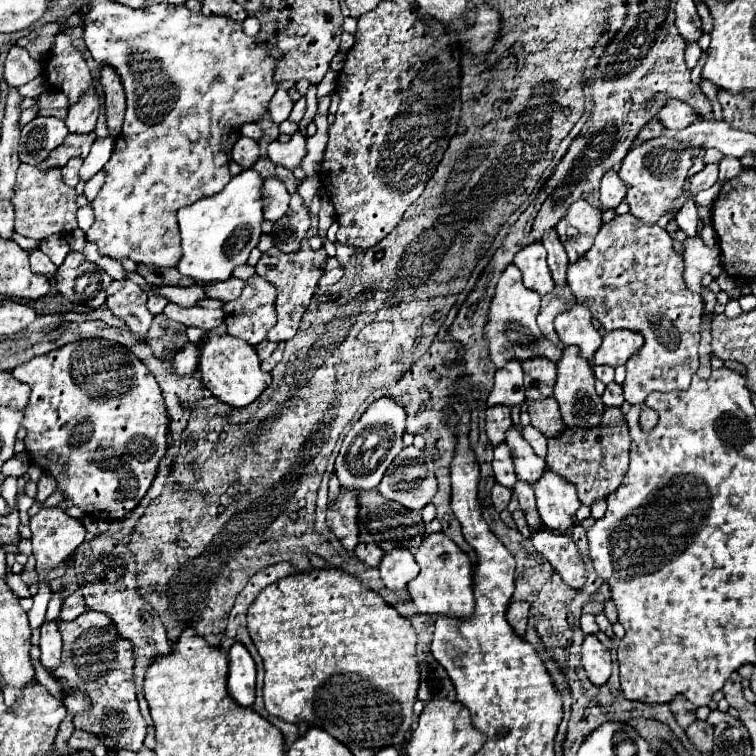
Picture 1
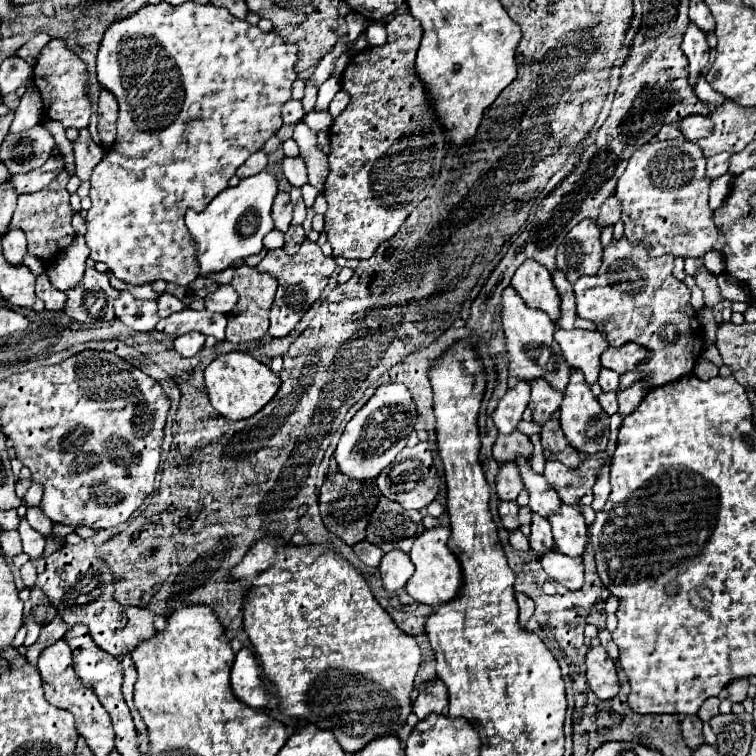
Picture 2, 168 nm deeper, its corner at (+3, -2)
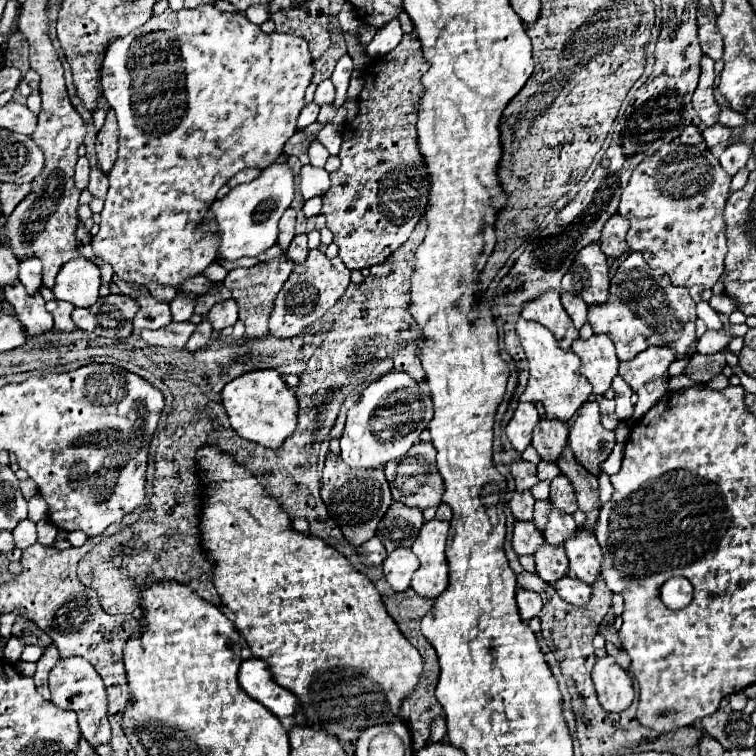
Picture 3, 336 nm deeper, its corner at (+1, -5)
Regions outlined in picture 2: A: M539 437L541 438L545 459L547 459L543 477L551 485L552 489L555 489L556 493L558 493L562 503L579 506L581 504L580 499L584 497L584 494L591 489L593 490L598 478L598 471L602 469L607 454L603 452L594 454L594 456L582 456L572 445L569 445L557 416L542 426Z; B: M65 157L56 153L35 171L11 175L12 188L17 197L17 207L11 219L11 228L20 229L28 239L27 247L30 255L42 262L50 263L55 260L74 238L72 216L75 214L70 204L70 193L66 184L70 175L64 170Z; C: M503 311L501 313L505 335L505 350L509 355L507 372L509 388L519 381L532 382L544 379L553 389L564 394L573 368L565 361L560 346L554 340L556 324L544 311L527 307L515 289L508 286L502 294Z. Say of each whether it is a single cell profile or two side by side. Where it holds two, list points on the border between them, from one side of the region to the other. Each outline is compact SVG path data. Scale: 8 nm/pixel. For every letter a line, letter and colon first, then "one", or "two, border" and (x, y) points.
A: two, border (583, 456), (575, 468), (568, 468), (557, 460), (547, 460)
B: two, border (63, 170), (39, 190), (19, 195)
C: one

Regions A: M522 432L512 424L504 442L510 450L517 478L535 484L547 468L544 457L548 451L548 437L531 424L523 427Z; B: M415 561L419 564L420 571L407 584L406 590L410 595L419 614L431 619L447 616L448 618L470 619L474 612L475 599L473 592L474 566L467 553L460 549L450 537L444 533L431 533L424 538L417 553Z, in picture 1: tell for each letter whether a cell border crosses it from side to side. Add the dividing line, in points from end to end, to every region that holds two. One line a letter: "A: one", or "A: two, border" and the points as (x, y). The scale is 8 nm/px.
A: two, border (522, 433), (530, 447), (543, 458)
B: one

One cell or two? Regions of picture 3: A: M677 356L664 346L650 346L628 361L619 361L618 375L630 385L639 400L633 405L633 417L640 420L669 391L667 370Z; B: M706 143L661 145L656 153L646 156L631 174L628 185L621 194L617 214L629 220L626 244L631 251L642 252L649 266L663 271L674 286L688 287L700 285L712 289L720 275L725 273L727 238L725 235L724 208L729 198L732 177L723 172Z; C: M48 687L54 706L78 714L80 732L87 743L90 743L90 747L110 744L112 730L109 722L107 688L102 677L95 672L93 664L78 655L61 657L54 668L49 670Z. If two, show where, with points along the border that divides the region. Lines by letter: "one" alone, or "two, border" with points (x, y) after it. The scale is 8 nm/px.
A: one
B: one
C: one

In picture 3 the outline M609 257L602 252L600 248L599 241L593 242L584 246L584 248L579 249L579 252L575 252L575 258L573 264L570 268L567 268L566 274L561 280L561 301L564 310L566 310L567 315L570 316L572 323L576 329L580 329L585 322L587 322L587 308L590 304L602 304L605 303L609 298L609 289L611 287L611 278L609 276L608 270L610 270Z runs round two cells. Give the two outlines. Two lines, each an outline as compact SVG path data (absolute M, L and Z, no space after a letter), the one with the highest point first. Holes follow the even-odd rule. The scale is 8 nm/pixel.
M599 241L579 249L573 264L562 277L562 291L580 296L589 305L605 303L611 287L609 259L602 252Z
M561 291L561 301L574 327L580 329L580 327L587 322L587 308L589 304L586 304L580 296L566 291Z

